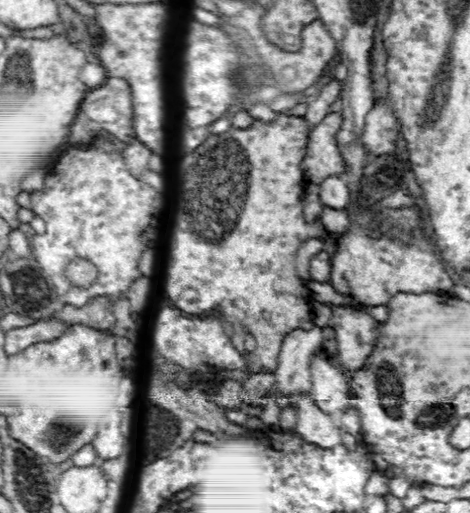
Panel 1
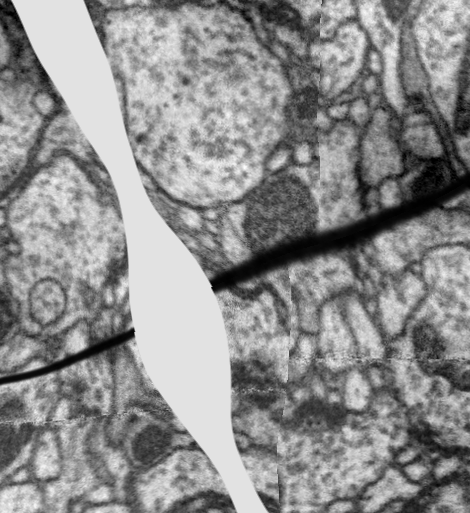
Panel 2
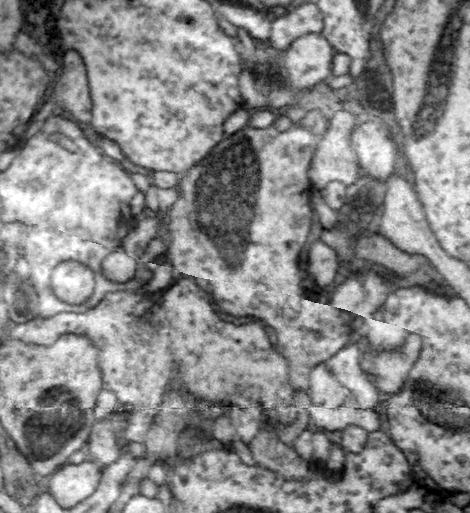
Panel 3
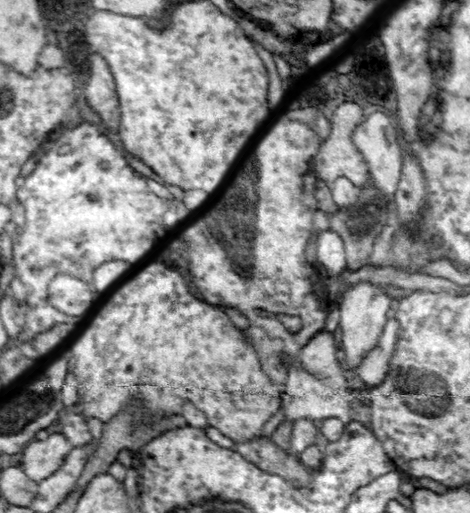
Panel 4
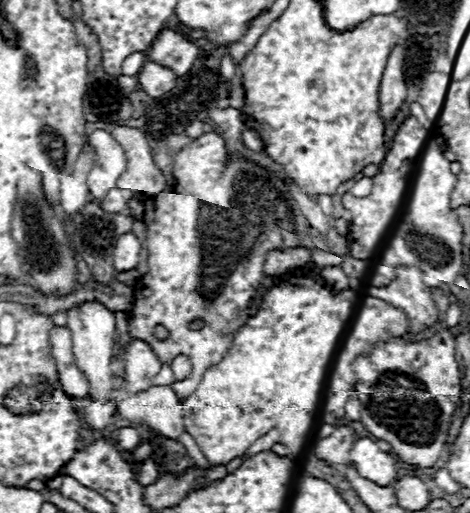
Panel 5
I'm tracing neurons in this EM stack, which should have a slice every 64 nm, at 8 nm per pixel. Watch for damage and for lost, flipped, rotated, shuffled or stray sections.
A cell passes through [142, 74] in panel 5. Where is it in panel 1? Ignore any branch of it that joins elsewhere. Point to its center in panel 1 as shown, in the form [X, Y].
[297, 72]

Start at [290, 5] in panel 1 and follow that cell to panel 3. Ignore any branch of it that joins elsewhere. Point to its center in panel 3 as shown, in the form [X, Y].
[305, 19]

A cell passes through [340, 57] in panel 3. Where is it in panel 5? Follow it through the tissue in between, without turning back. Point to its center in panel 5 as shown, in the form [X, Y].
[130, 68]

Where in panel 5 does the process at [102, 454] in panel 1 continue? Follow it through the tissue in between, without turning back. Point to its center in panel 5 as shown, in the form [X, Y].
[333, 451]

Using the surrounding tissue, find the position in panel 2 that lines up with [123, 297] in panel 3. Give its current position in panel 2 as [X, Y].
[88, 326]

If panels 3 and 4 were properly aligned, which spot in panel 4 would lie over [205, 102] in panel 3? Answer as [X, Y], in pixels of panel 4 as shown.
[236, 122]

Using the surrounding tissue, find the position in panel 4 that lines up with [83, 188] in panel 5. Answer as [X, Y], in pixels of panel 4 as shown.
[374, 182]

